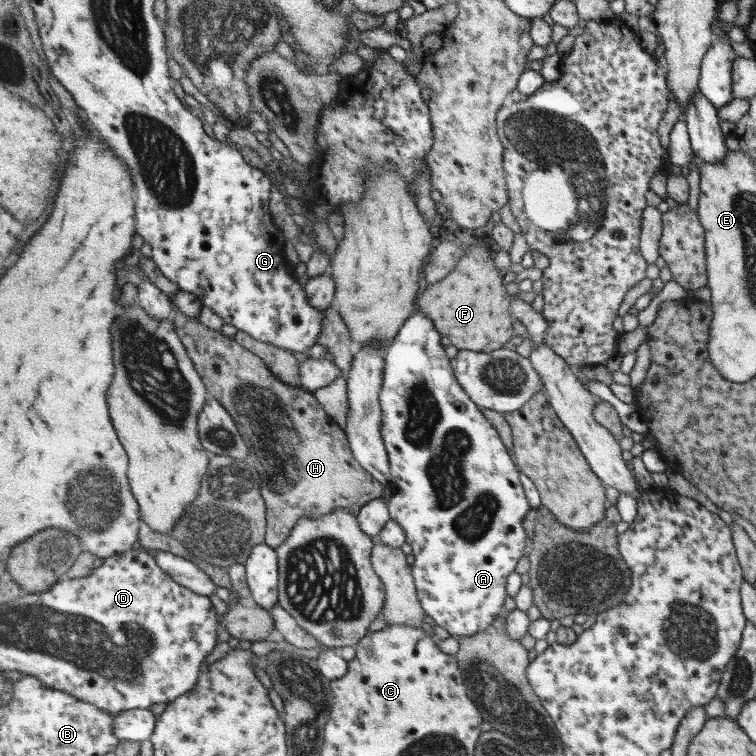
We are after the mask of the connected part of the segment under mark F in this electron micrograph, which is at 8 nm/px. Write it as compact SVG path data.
M480 241L477 246L468 243L465 256L458 260L453 272L437 284L426 285L416 304L418 311L429 312L428 317L440 333L459 351L493 352L503 348L516 334L515 320L511 318L511 296L505 290L489 248Z

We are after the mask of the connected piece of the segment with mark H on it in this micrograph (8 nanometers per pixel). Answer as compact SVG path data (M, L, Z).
M174 308L173 317L175 318L175 326L177 332L179 333L181 340L184 341L184 345L188 348L189 354L193 359L196 369L201 375L201 378L204 380L204 383L208 387L209 396L212 399L220 400L221 404L230 412L232 417L235 419L236 425L240 430L240 433L243 435L243 438L246 440L247 446L251 449L251 461L254 462L256 470L263 472L258 475L262 480L261 490L264 492L264 497L267 504L267 517L268 517L268 530L266 535L266 543L271 546L271 548L276 549L278 546L281 546L291 530L295 528L297 521L303 517L320 517L327 515L330 512L336 510L337 507L345 507L349 509L354 515L359 514L361 507L364 507L365 504L375 500L383 494L383 484L375 480L374 476L362 467L362 464L354 456L352 451L352 445L348 439L348 433L345 432L345 429L337 424L335 420L329 416L329 413L324 409L324 406L320 403L313 394L309 393L307 389L297 388L292 384L287 384L283 380L279 380L272 369L268 367L268 364L260 357L257 356L257 353L251 352L249 349L246 349L244 345L240 343L235 337L227 337L220 333L219 330L209 329L207 326L199 323L198 318L192 318L192 316L187 316L183 314L178 308Z

